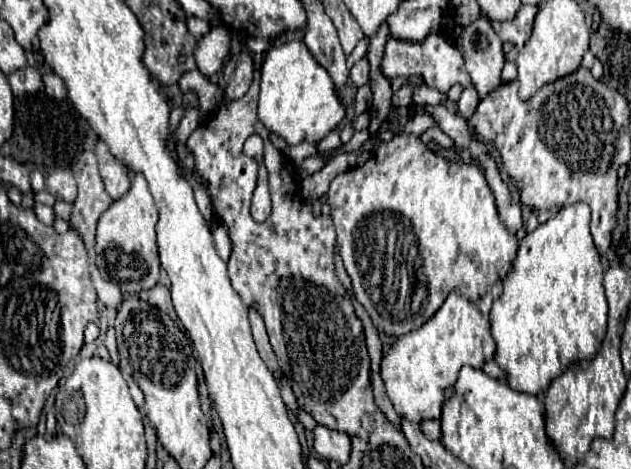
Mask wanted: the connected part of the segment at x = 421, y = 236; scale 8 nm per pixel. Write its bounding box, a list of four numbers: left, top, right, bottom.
[328,135,518,337]

